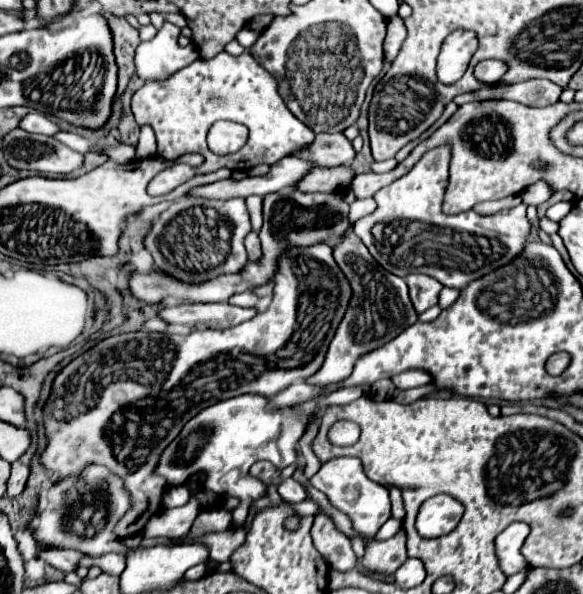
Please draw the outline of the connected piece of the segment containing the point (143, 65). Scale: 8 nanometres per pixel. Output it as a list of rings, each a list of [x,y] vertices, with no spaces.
[[[164,22],[164,26],[158,30],[158,34],[152,40],[140,42],[134,56],[136,76],[142,78],[144,82],[166,80],[176,70],[198,60],[196,46],[194,44],[180,46],[178,36],[180,28]]]

